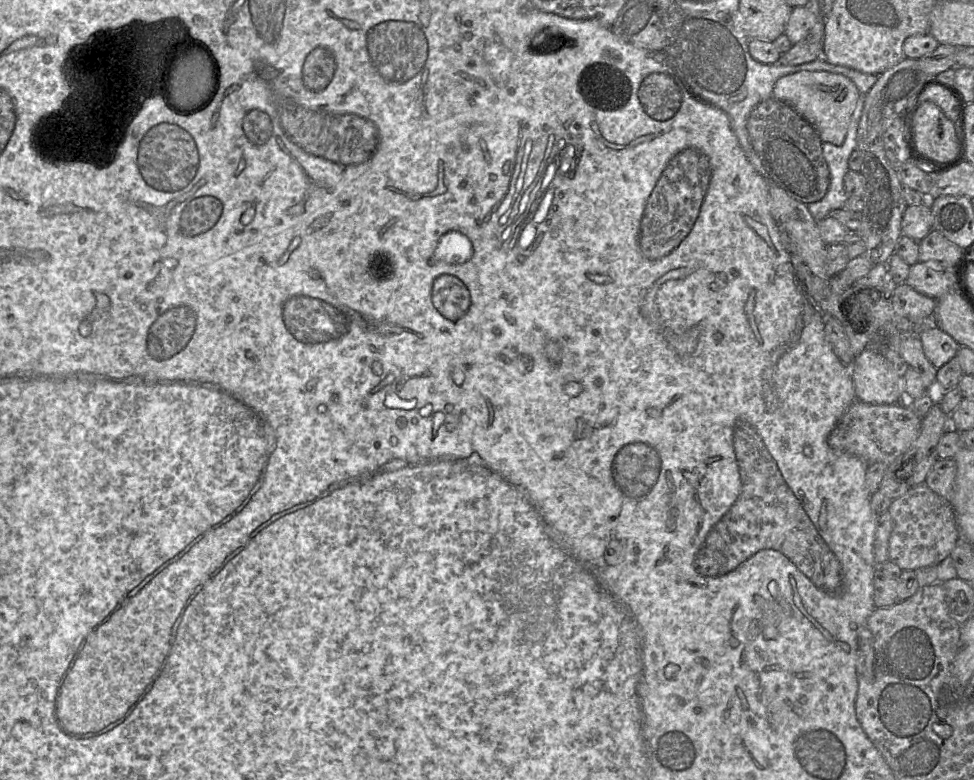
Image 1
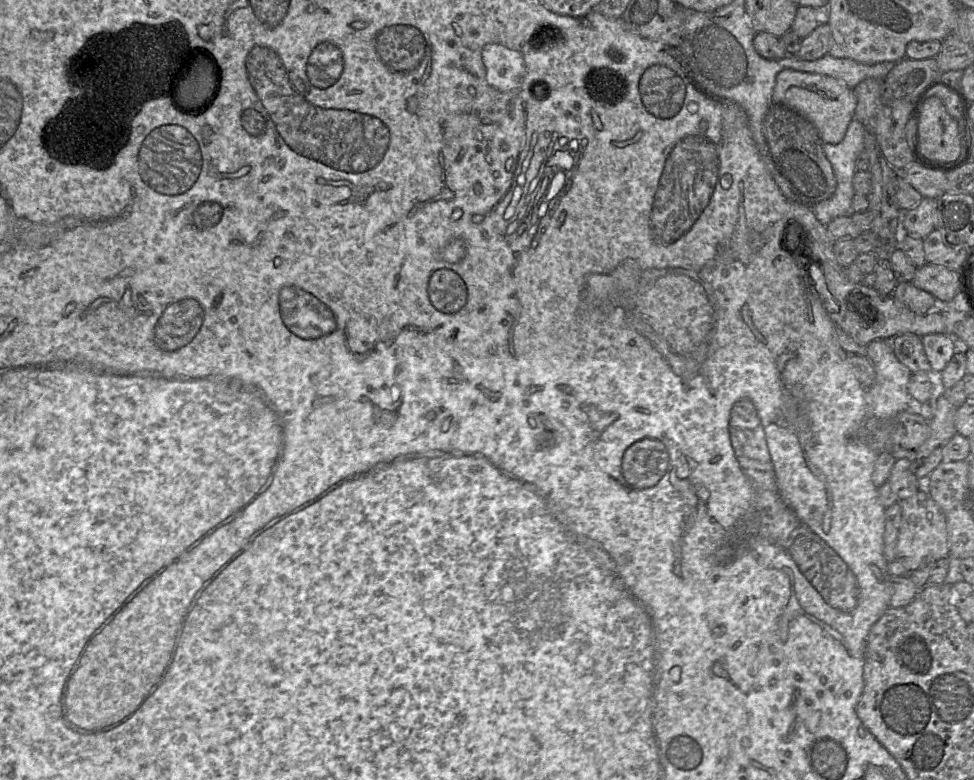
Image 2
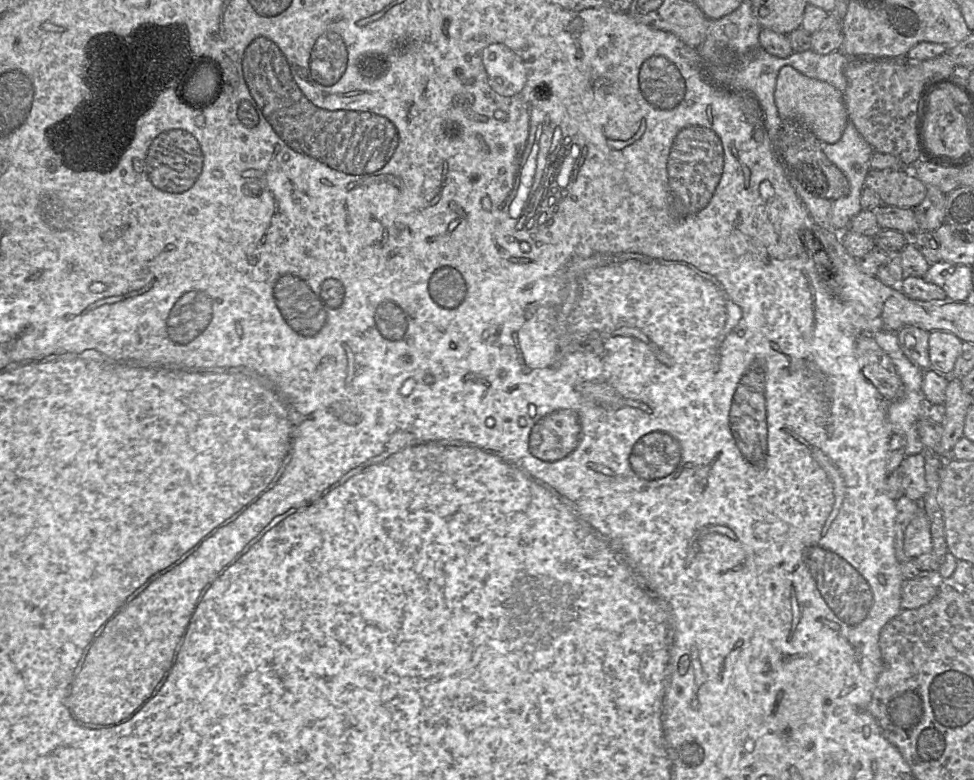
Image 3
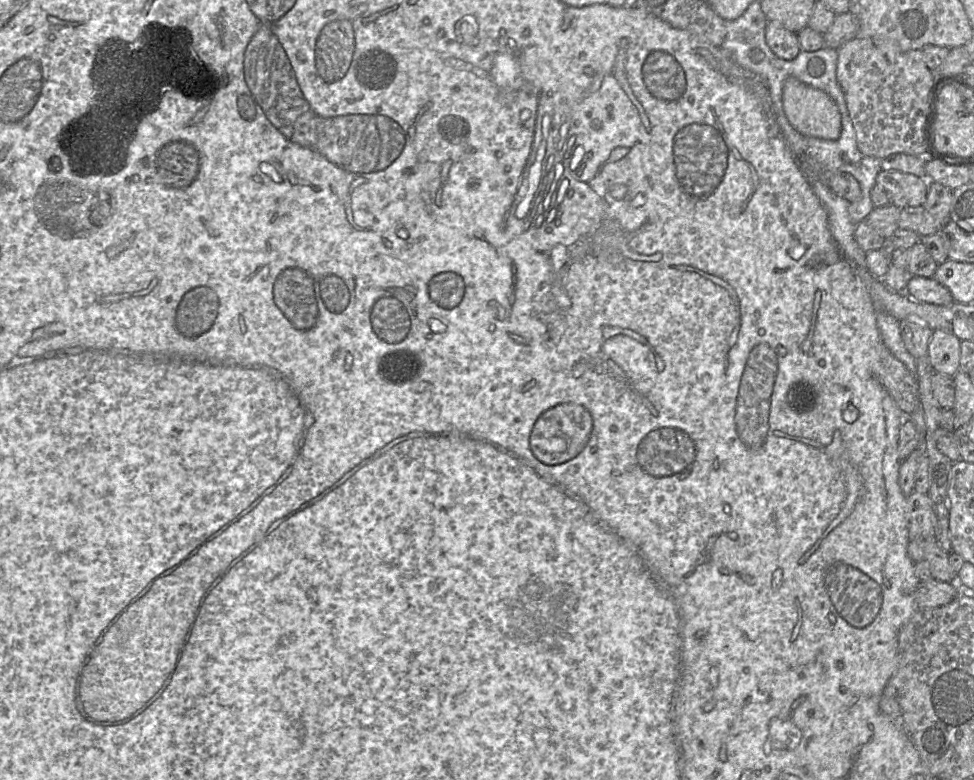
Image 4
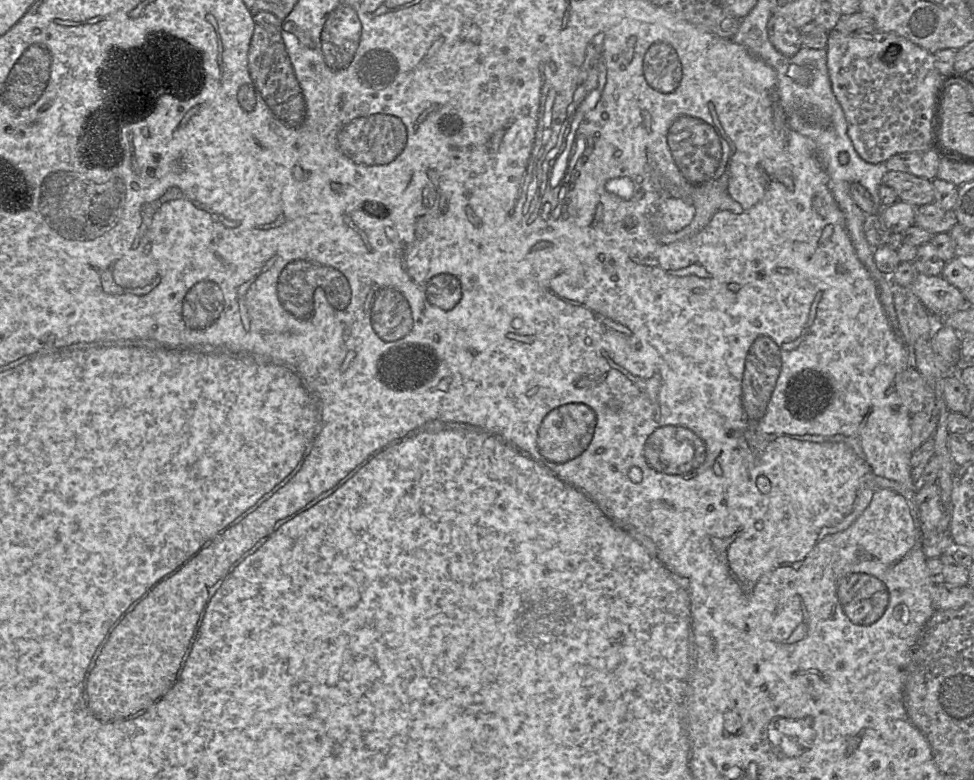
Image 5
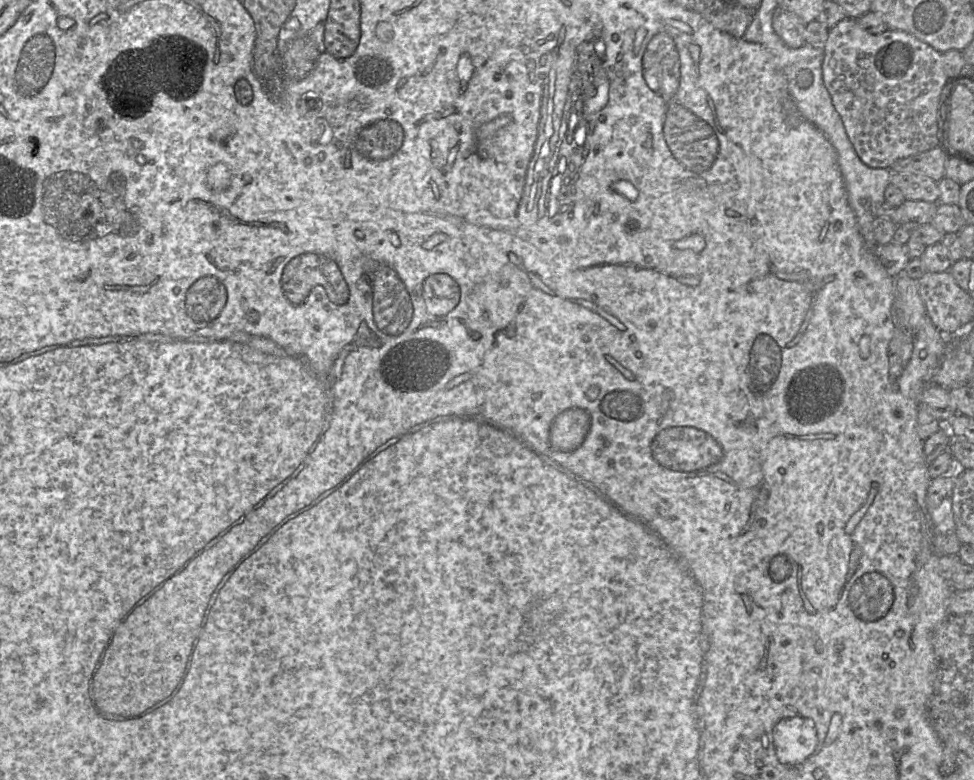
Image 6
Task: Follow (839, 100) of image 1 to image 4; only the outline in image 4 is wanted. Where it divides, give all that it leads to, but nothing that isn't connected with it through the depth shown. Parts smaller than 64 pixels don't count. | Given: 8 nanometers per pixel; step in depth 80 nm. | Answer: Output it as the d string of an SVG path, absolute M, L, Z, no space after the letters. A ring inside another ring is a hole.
M789 76L782 89L782 104L789 124L803 135L836 140L841 133L841 115L833 99L824 91Z

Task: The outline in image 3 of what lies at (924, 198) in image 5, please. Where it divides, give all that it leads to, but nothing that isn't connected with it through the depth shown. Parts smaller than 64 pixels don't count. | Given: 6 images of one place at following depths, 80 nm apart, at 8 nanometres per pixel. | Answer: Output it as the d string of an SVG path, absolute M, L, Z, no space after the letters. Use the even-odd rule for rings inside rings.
M870 169L864 180L864 187L876 192L882 204L898 208L914 209L926 195L926 185L911 170Z

